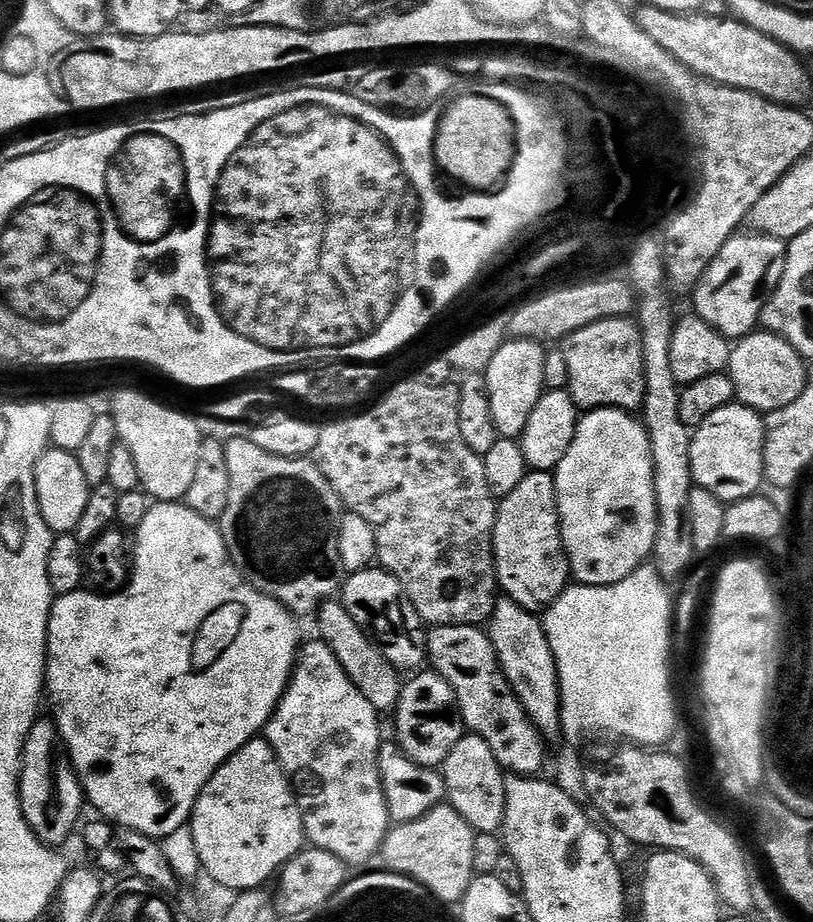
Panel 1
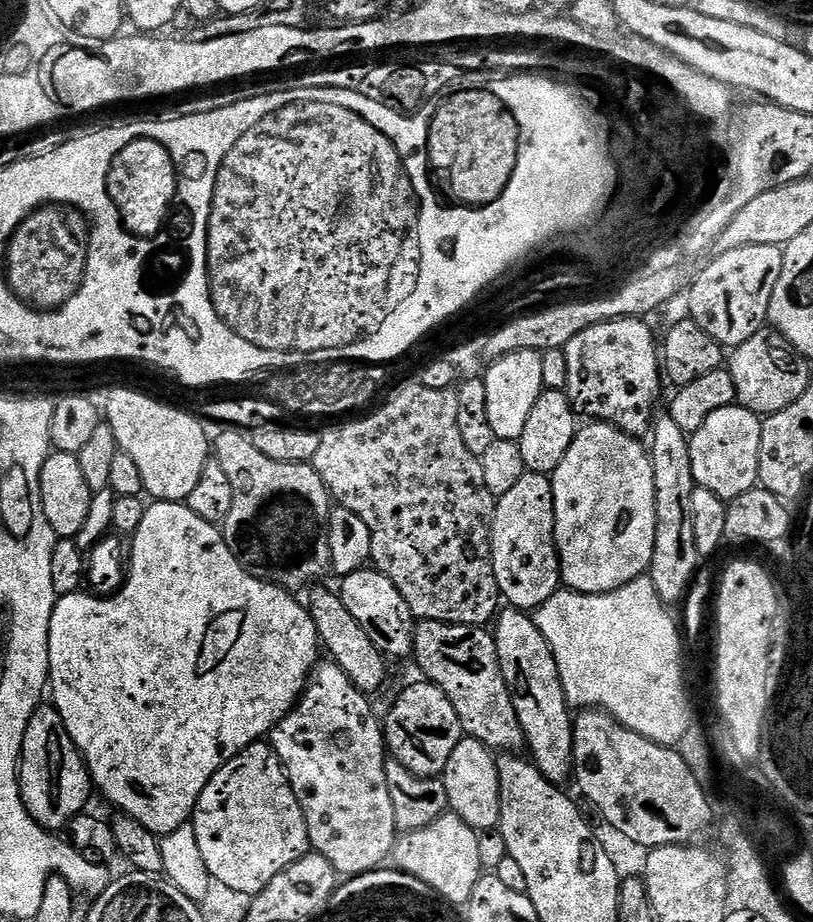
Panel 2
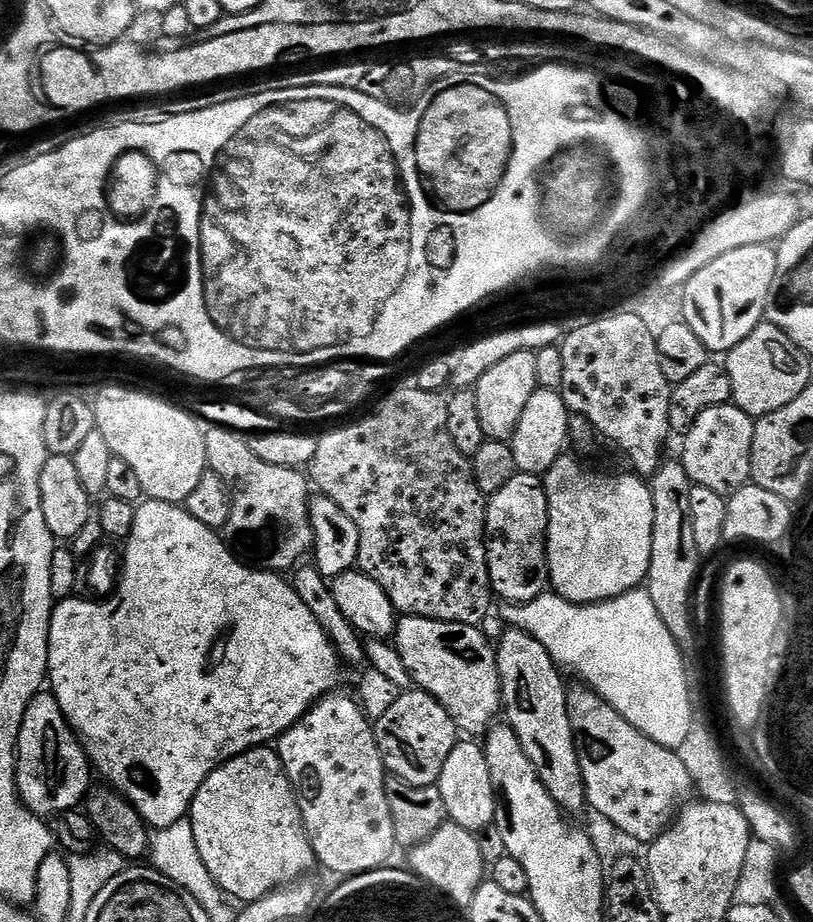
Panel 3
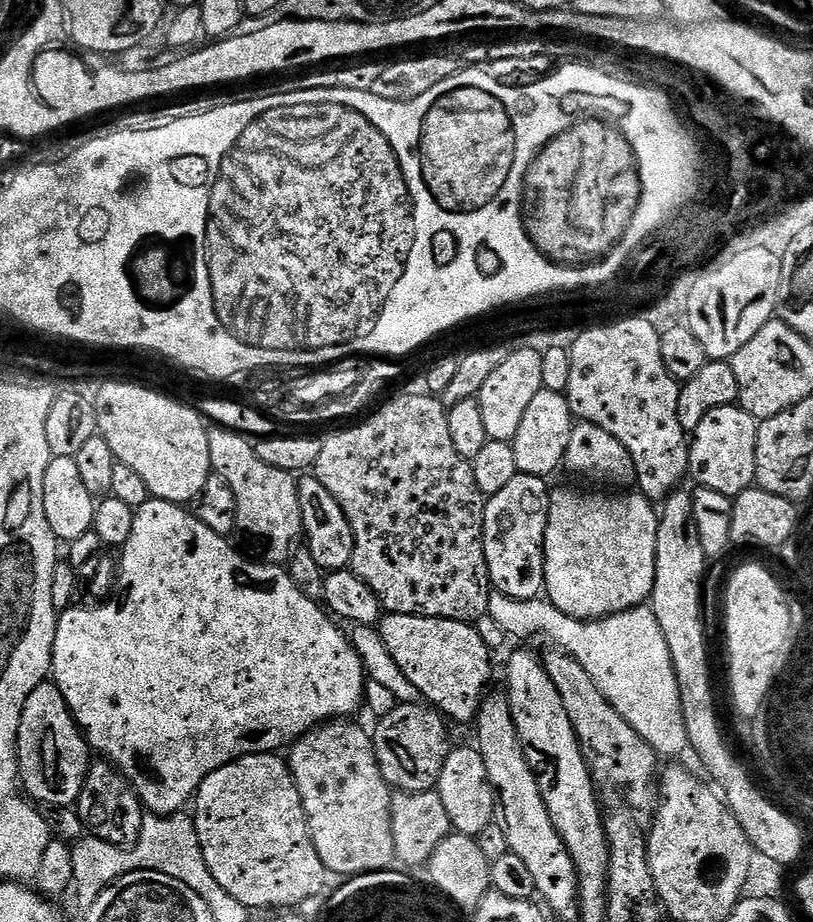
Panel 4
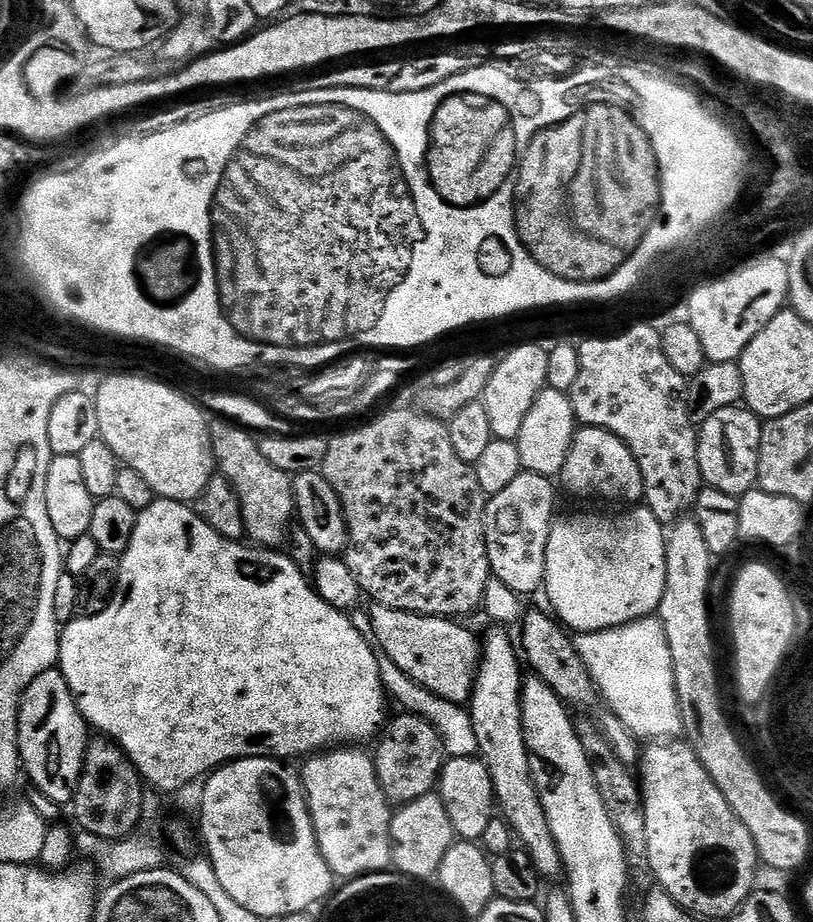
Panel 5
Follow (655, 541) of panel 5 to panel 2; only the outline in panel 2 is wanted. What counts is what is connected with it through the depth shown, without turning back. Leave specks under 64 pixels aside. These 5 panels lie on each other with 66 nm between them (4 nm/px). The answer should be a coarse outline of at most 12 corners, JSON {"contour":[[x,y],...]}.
{"contour":[[588,422],[550,474],[565,589],[652,567],[654,466]]}

